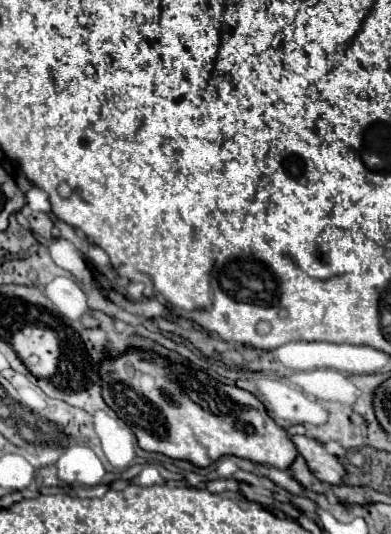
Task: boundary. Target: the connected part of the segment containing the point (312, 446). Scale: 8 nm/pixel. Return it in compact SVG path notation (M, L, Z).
M295 435L291 439L319 481L329 483L329 485L341 485L343 483L345 467L341 465L341 461L337 457L329 455L319 441L303 437L303 435Z

